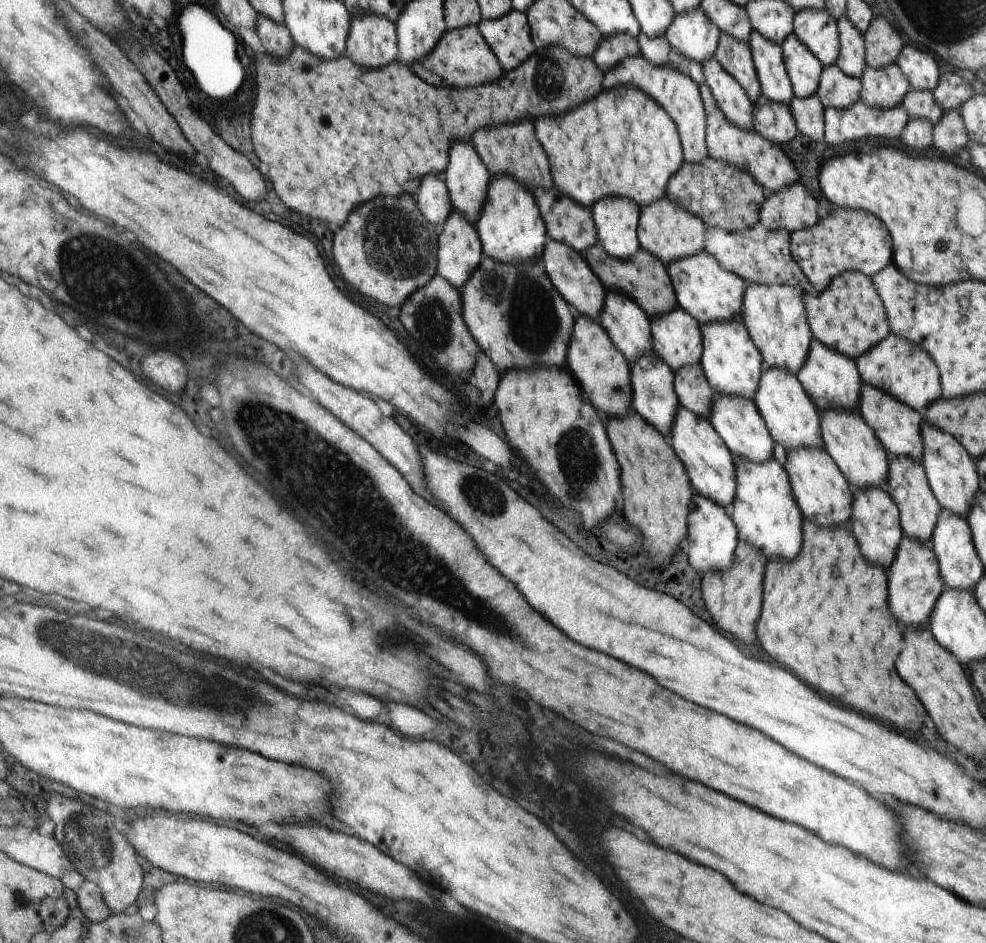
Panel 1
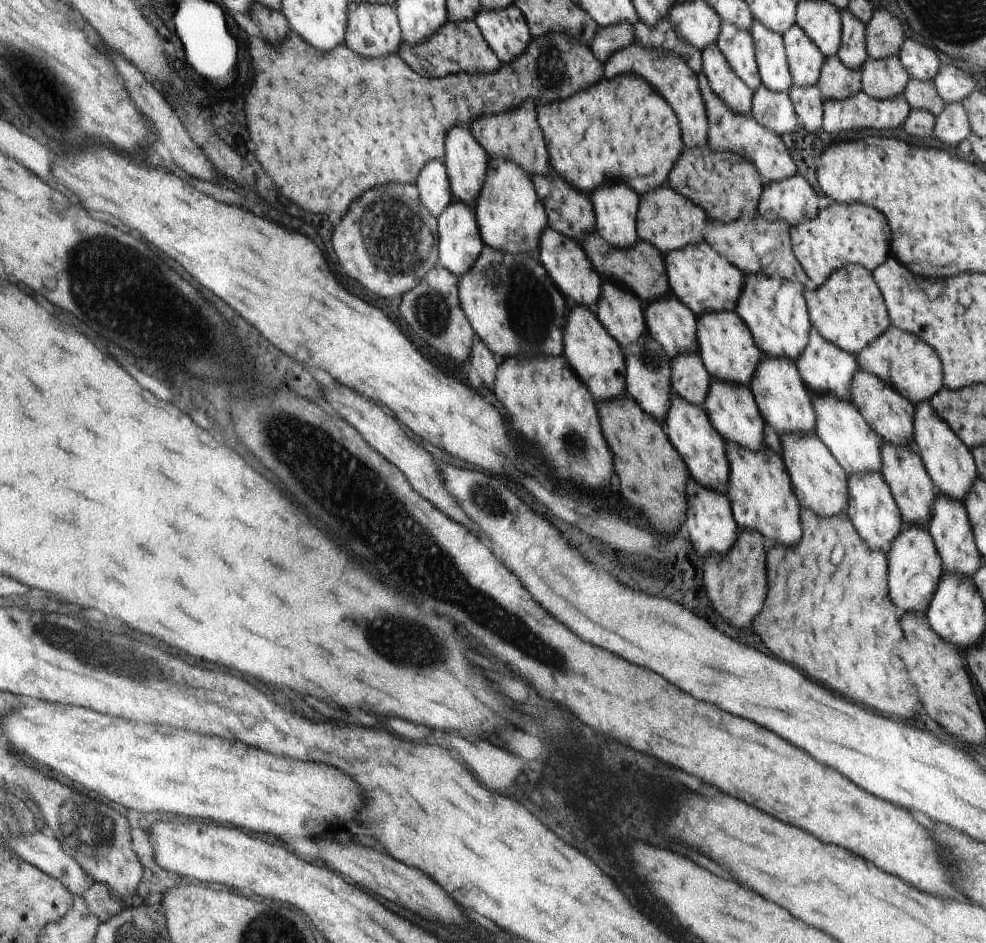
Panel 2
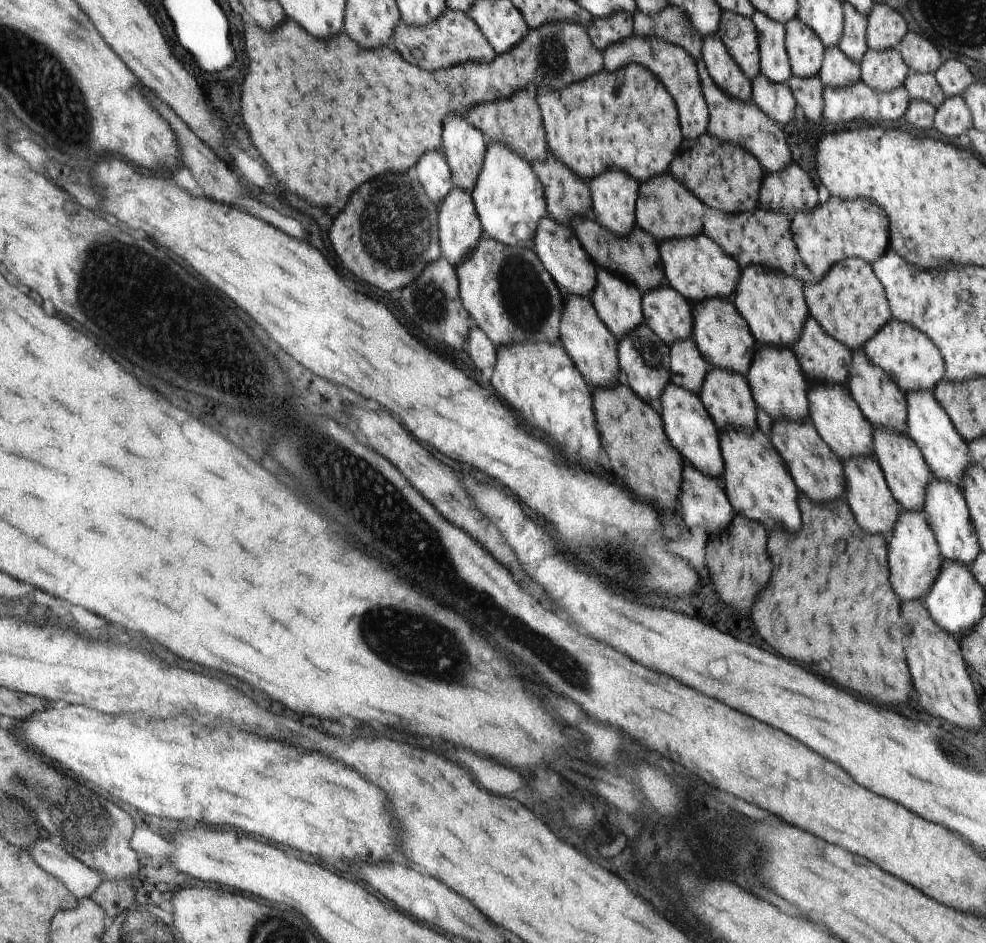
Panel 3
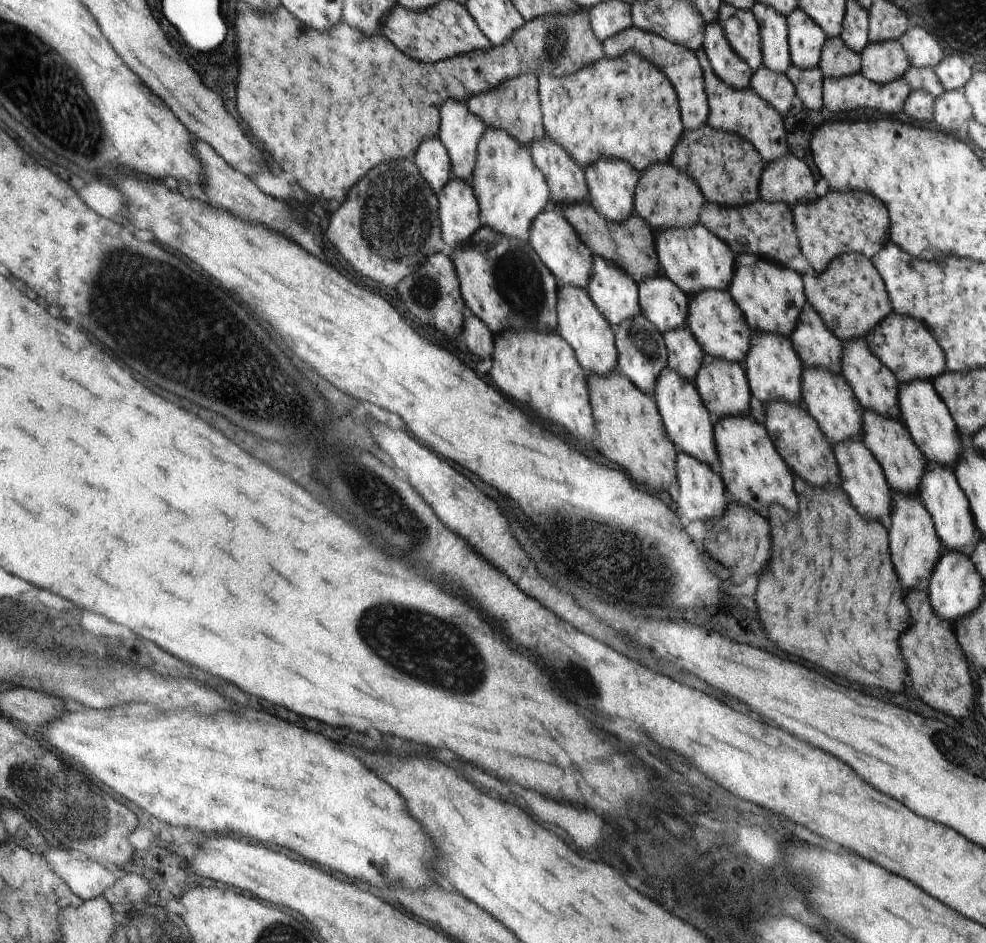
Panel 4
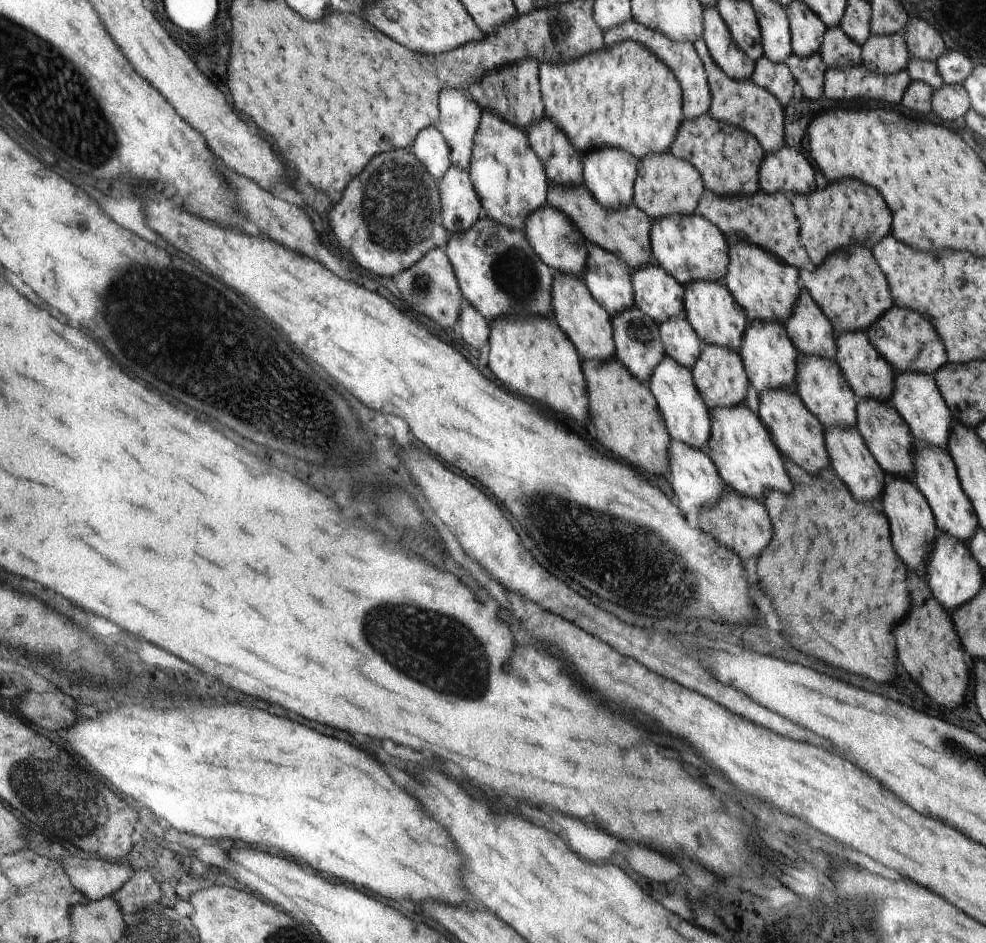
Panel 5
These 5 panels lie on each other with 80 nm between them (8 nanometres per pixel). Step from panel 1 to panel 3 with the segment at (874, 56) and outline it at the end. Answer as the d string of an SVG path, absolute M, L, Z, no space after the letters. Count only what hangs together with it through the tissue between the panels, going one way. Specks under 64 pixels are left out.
M875 2L867 18L868 50L899 50L906 36L904 18L886 4Z

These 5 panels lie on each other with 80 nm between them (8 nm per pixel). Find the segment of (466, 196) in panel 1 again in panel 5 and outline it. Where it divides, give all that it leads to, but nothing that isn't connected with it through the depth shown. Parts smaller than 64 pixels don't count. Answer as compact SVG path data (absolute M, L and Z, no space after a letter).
M446 88L440 94L440 118L437 127L452 151L452 164L468 169L481 106L465 88Z

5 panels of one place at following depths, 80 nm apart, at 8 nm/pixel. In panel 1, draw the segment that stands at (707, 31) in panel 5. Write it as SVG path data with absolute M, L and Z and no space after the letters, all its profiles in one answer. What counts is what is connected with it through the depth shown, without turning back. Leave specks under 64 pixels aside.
M714 55L709 56L701 65L712 96L717 99L717 105L730 122L743 129L753 129L753 102L741 83L722 68Z

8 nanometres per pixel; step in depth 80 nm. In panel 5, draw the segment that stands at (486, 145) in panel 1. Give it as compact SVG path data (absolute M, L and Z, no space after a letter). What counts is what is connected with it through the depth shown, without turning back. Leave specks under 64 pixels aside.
M522 57L516 65L506 65L505 68L496 69L490 74L486 73L486 77L482 77L480 81L474 81L465 89L482 110L490 109L512 126L521 127L522 130L532 128L545 116L544 99L541 95L540 63L536 59Z

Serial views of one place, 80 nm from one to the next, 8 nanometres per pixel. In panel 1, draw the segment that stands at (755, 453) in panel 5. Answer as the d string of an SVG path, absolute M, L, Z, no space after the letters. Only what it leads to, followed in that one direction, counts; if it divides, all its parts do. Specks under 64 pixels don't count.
M735 456L736 498L730 505L733 521L737 525L740 541L756 545L766 558L786 558L792 560L800 552L803 530L802 512L793 495L793 486L788 471L775 458L757 463L744 457Z

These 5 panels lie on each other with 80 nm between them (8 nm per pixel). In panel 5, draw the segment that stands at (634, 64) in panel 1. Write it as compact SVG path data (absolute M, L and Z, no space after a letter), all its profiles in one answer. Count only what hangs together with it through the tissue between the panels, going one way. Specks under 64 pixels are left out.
M630 17L628 20L607 28L603 31L605 48L616 45L620 41L634 41L642 43L647 46L670 70L676 75L678 82L681 85L681 91L686 98L686 118L693 121L700 116L709 112L711 105L711 90L709 89L709 82L707 74L700 60L700 55L697 53L697 47L692 41L674 41L666 35L659 33L657 30L652 30L650 27L644 26L641 22Z

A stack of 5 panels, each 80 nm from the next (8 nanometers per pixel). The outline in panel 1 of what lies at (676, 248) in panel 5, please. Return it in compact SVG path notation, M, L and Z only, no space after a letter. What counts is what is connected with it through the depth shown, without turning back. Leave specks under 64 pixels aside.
M702 250L696 256L672 261L668 265L680 307L693 315L700 325L740 318L748 282L741 275L731 273L722 267L713 254Z

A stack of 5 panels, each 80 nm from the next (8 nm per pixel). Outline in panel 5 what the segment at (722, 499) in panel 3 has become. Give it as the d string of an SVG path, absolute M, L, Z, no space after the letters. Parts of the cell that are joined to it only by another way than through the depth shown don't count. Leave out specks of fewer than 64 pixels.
M672 438L670 446L670 472L667 478L674 494L676 494L676 505L681 510L682 516L690 510L709 509L710 505L716 505L722 498L722 478L717 470L713 459L709 457L704 449L690 446L688 443Z

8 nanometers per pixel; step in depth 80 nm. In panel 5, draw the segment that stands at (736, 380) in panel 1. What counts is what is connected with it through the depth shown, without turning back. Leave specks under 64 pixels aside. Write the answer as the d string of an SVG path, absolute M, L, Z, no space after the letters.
M694 281L684 286L684 312L702 344L715 344L738 351L742 336L749 323L745 309L736 302L729 289L721 281Z

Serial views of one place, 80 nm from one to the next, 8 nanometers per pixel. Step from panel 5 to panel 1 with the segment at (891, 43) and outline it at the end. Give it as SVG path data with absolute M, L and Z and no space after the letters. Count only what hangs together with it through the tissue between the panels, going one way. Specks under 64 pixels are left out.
M896 63L885 67L866 67L861 76L860 96L868 106L893 109L912 88L906 74Z

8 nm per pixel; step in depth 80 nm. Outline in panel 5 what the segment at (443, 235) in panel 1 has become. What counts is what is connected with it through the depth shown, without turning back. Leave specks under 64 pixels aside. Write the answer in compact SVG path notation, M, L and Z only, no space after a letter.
M452 164L445 176L437 182L437 185L440 187L442 222L450 234L462 233L474 226L482 217L484 207L481 205L480 195L473 186L469 169Z

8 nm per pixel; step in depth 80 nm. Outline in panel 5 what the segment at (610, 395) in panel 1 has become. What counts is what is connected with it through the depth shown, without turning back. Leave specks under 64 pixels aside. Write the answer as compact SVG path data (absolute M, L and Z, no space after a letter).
M555 273L558 275L558 286L554 286L553 316L558 326L561 327L569 339L577 346L578 354L583 360L608 361L614 354L614 341L612 340L612 327L608 311L595 299L589 287L580 277L566 273Z

